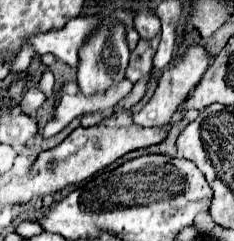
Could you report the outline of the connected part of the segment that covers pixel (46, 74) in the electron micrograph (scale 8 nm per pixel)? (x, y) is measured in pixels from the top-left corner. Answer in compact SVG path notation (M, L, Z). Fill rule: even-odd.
M46 66L44 68L43 75L39 82L39 87L44 93L44 95L46 96L46 98L50 98L54 95L55 93L54 83L55 83L55 79L54 79L53 73L49 69L49 67Z

